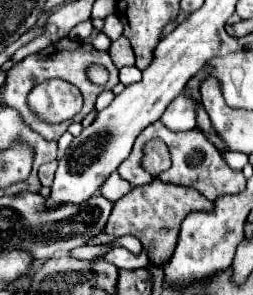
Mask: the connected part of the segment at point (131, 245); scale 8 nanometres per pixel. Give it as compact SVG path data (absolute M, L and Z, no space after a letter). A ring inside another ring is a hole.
M119 237L119 239L115 239L111 245L115 245L115 247L125 247L127 251L131 251L133 255L139 255L141 253L141 243L135 239L135 237Z

